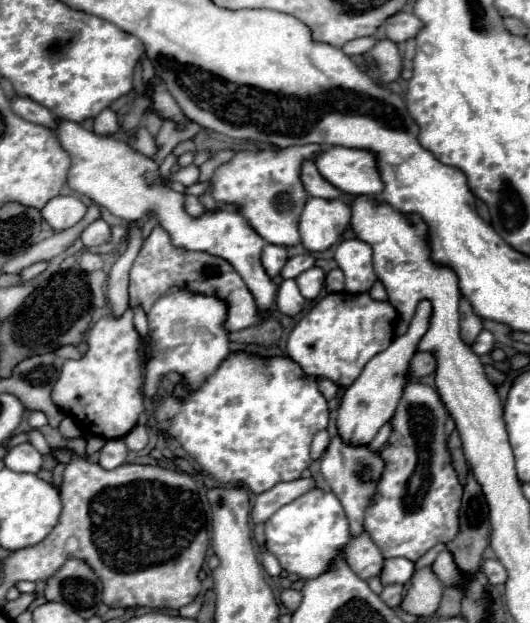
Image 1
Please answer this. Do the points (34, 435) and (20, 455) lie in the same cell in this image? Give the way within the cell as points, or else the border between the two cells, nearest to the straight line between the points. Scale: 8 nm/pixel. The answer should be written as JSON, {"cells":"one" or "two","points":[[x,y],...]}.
{"cells":"two","points":[[29,441],[45,457],[46,460]]}

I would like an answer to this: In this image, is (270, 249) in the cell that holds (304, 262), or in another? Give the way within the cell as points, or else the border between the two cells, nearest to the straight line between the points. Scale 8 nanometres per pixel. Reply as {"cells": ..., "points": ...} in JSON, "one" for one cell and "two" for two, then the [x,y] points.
{"cells":"two","points":[[280,278],[281,270],[285,267],[287,260],[291,256]]}

